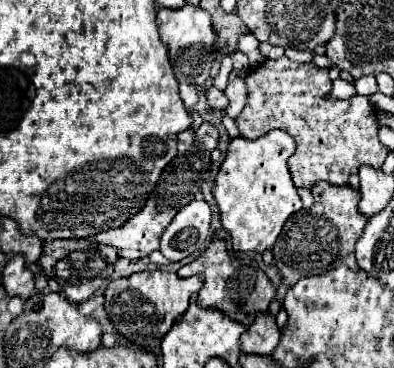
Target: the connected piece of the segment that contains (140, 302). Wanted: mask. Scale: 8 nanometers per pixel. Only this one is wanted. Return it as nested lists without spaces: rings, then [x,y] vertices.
[[[142,271],[134,273],[124,279],[110,281],[104,291],[104,309],[116,329],[122,337],[126,337],[130,343],[154,351],[160,347],[162,337],[170,331],[176,317],[180,317],[190,303],[190,297],[198,293],[204,285],[202,275],[194,275],[190,279],[180,279],[176,273],[168,271]]]

